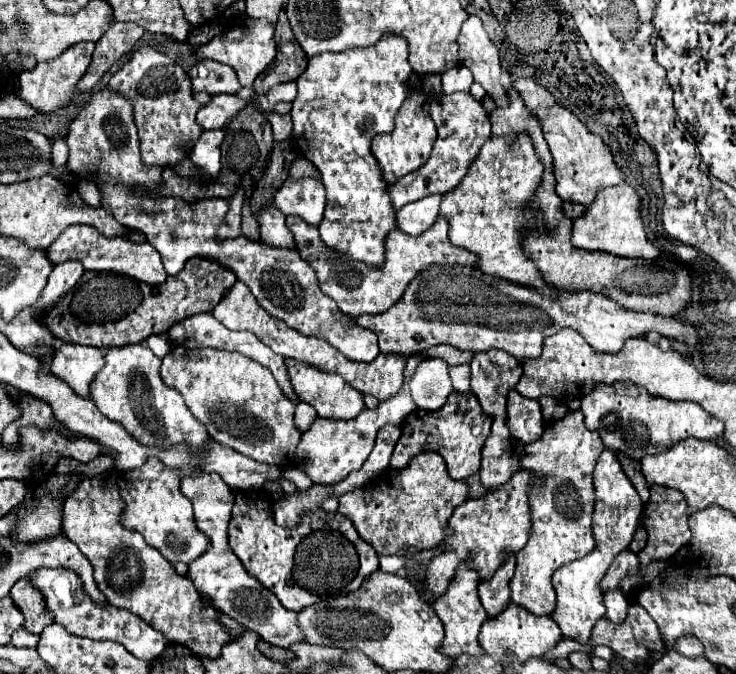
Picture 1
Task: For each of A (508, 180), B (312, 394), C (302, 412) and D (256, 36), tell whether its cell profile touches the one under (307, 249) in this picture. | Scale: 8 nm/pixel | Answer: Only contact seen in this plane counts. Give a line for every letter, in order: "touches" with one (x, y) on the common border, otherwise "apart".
A: touches (455, 244)
B: apart
C: apart
D: apart

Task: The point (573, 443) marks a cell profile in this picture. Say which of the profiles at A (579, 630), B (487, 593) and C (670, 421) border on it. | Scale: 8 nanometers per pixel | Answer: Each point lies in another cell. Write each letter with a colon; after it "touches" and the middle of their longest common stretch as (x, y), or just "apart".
A: touches (591, 531)
B: touches (512, 577)
C: touches (592, 429)

